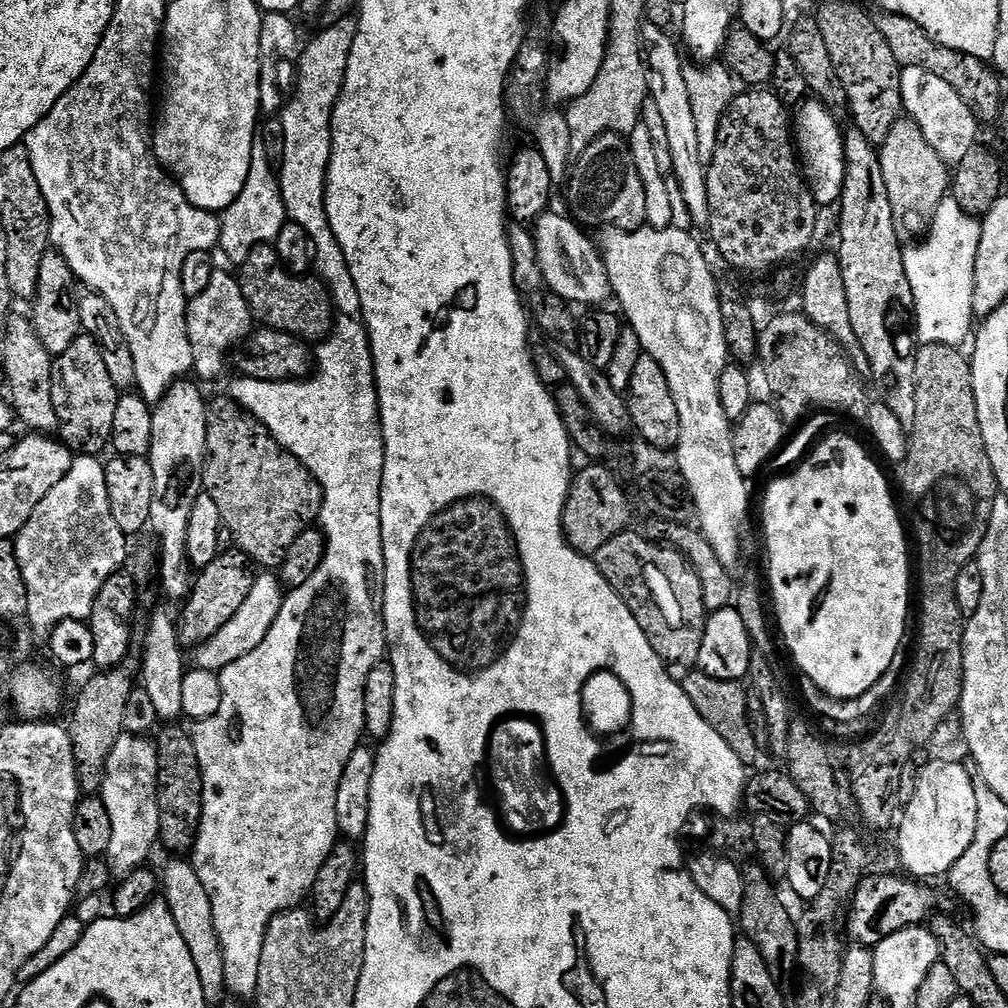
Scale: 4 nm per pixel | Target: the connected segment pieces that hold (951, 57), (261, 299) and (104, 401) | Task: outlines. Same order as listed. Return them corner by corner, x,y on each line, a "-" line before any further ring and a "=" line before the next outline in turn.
880,10
875,13
874,19
882,38
886,38
886,46
894,50
894,58
900,63
901,69
918,66
922,70
930,70
930,74
936,74
938,78
942,78
942,82
948,84
951,91
957,92
981,121
995,121
999,117
1002,111
1000,105
1002,80
985,61
942,46
937,40
932,40
922,30
922,26
918,26
918,22
899,16
897,12
=
271,243
252,248
244,264
239,265
240,289
255,319
305,342
319,342
331,332
334,323
332,294
319,279
308,274
293,274
280,263
=
87,334
77,336
74,342
52,362
52,401
58,414
58,436
72,450
88,450
91,444
100,444
112,435
114,418
120,407
121,389
114,386
106,362
102,362
96,339

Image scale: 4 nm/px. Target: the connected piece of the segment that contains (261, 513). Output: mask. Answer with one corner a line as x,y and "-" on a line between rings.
221,394
216,401
207,405
205,418
204,465
199,479
204,479
203,491
218,506
221,525
230,530
234,545
248,555
249,561
256,560
260,566
280,562
294,540
319,517
322,493
320,484
301,460
290,455
277,440
269,434
267,426
257,420
251,412
245,412
235,400

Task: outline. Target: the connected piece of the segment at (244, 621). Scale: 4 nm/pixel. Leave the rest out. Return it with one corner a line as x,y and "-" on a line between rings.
264,570
261,572
264,573
261,575
259,573
253,579
246,601
242,602
242,606
238,608
230,622
226,622
226,626
212,636
207,643
197,645
193,649
193,665
197,669
219,672
226,665
232,665
238,658
250,654
250,651
257,649
265,640
269,626
273,624
274,618
281,612
286,594
280,578
273,571

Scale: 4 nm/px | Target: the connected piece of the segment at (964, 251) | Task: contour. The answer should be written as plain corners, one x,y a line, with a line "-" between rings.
941,210
932,219
932,225
936,228
936,236
956,236
956,240
925,239
923,244
928,248
936,248
936,252
920,252
912,264
904,264
912,291
914,332
919,343
924,346
941,344
944,348
960,348
967,340
969,343
974,332
972,299
975,258
978,256
982,224
975,215
959,210
951,211

